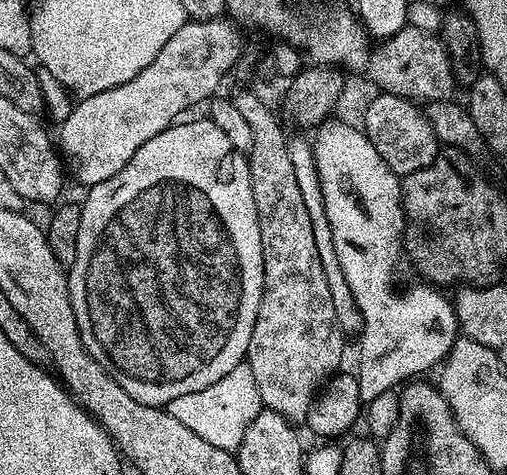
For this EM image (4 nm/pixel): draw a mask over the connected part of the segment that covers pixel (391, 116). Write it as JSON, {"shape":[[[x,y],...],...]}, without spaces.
{"shape":[[[386,91],[379,95],[369,102],[364,112],[362,131],[374,150],[382,154],[382,162],[386,162],[386,166],[401,178],[414,174],[414,170],[422,170],[422,166],[430,166],[438,151],[438,141],[425,109],[405,96],[395,96]]]}

